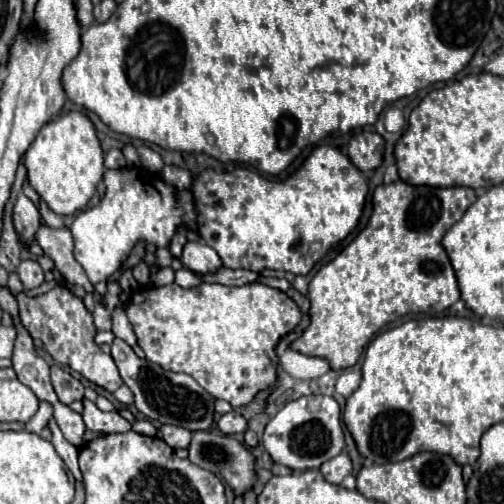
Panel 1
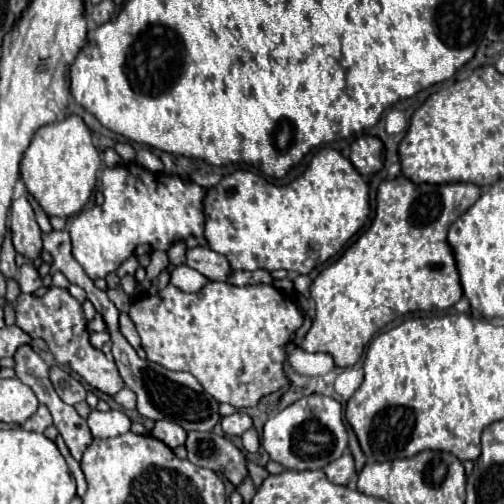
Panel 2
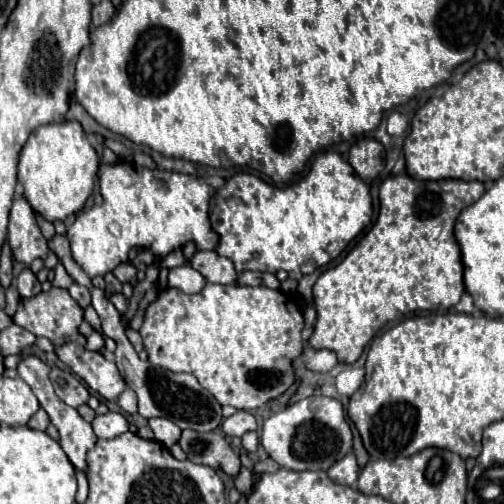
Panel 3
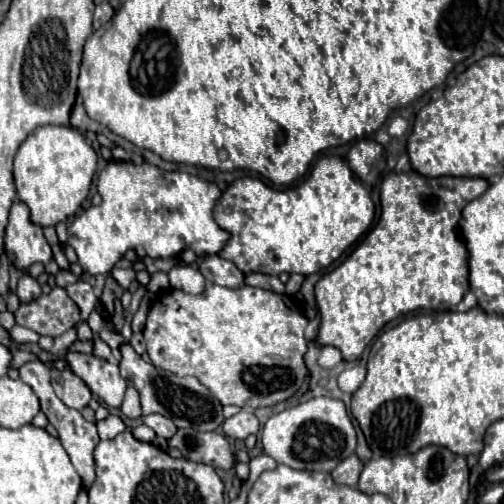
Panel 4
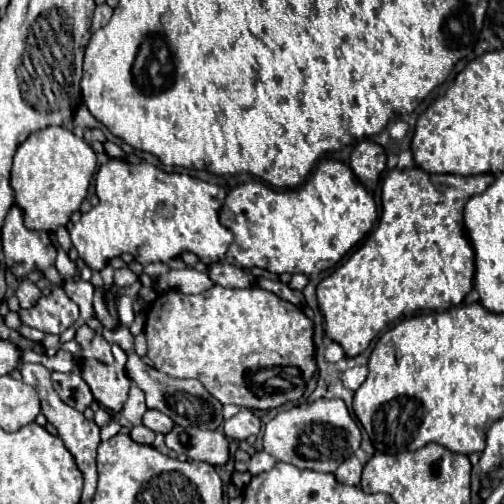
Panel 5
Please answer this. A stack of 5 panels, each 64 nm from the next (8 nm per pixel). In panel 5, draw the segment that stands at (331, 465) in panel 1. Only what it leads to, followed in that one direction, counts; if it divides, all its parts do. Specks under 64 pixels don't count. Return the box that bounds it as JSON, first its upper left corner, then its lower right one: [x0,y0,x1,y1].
[334,456,362,486]

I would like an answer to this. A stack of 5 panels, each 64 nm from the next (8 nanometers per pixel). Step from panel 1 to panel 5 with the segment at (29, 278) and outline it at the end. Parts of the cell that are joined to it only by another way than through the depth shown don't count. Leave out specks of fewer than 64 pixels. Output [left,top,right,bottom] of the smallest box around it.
[16,282,42,308]

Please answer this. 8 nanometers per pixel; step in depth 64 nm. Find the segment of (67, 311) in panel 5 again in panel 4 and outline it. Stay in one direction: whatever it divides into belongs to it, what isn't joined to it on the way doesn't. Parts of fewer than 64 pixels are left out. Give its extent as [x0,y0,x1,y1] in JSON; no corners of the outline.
[14,286,80,336]

